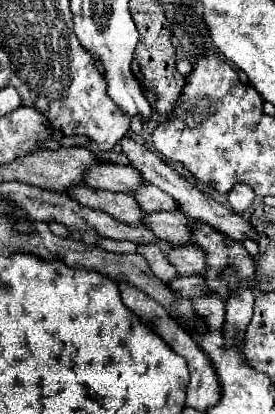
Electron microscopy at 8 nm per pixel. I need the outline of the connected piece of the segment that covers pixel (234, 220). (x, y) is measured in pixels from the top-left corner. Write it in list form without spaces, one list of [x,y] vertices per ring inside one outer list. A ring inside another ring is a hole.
[[[125,136],[125,138],[121,140],[121,146],[123,146],[123,152],[125,152],[125,156],[129,158],[131,166],[137,168],[147,182],[151,182],[153,186],[161,188],[161,190],[167,192],[169,196],[173,196],[173,198],[177,200],[177,204],[181,206],[181,210],[183,210],[187,216],[191,216],[191,218],[195,218],[195,220],[199,220],[199,222],[205,222],[205,224],[215,226],[217,230],[221,230],[225,236],[229,236],[229,238],[235,240],[235,242],[243,242],[245,238],[257,240],[257,234],[255,234],[255,230],[253,230],[253,226],[251,226],[249,222],[245,222],[237,212],[233,212],[233,210],[229,210],[227,206],[219,204],[213,196],[203,194],[197,186],[191,186],[191,182],[187,182],[185,178],[181,178],[161,156],[157,156],[155,152],[151,152],[151,150],[147,150],[147,148],[143,148],[141,144],[137,144],[131,136]]]

